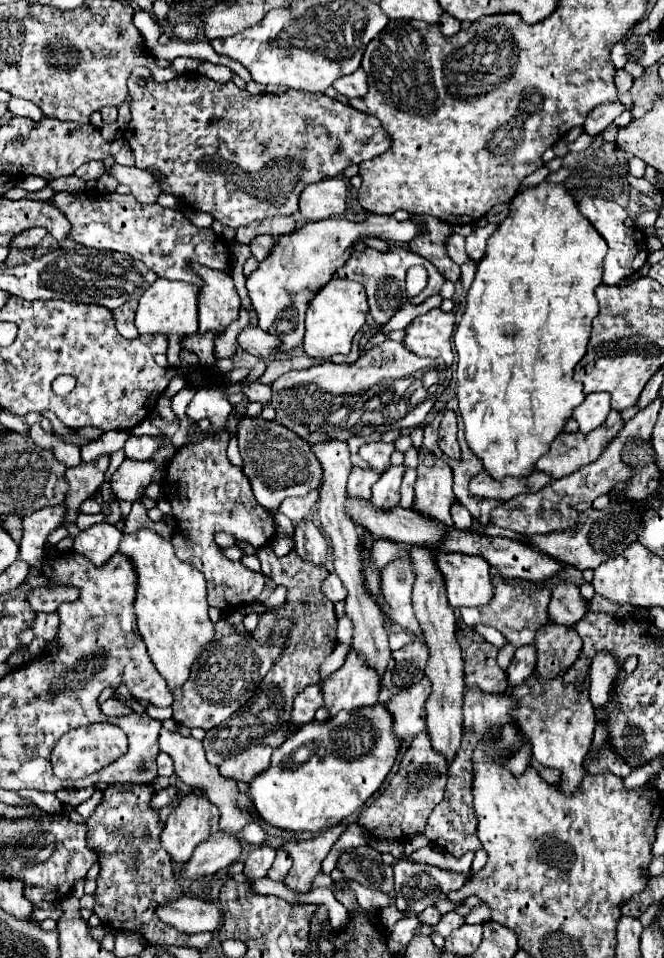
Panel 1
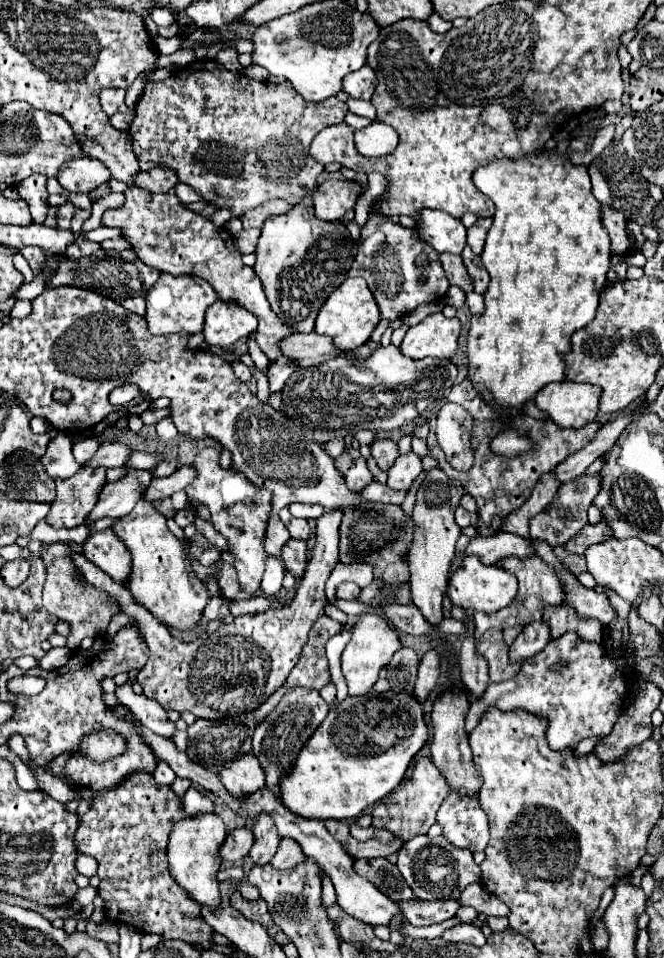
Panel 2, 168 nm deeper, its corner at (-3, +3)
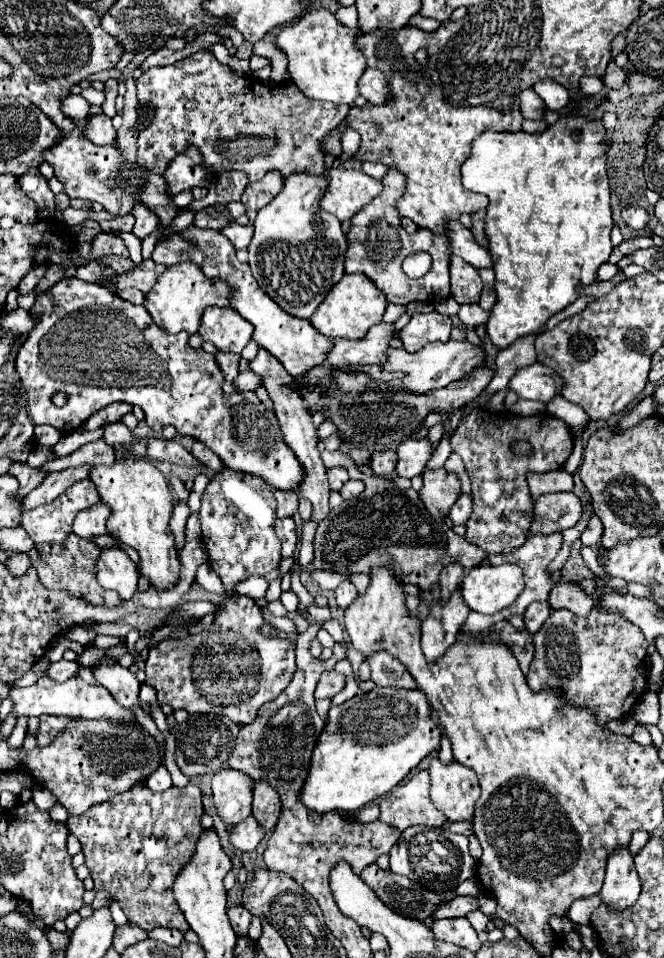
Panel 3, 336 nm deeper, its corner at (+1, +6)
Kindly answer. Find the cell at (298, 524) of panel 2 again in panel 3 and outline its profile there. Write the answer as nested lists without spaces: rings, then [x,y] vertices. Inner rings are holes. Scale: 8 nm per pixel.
[[[274,492],[276,496],[276,518],[292,518],[298,508],[298,494],[296,492]]]

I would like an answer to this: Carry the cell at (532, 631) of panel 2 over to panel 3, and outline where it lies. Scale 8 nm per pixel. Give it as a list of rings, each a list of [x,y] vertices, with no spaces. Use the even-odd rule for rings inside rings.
[[[538,602],[538,604],[530,604],[530,608],[526,608],[524,612],[524,626],[530,634],[536,634],[542,624],[546,622],[546,618],[550,616],[550,604],[548,602]]]

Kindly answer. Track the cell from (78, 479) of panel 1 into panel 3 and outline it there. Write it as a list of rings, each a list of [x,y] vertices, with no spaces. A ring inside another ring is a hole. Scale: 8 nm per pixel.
[[[86,478],[78,484],[72,484],[62,496],[56,500],[42,504],[22,516],[22,528],[28,536],[42,542],[62,542],[72,532],[72,522],[76,514],[100,500],[96,484]]]

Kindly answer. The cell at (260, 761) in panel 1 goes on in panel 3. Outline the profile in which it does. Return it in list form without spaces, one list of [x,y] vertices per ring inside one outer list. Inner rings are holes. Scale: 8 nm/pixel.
[[[222,768],[212,776],[212,794],[220,818],[226,824],[238,824],[250,816],[254,780],[234,768]]]

